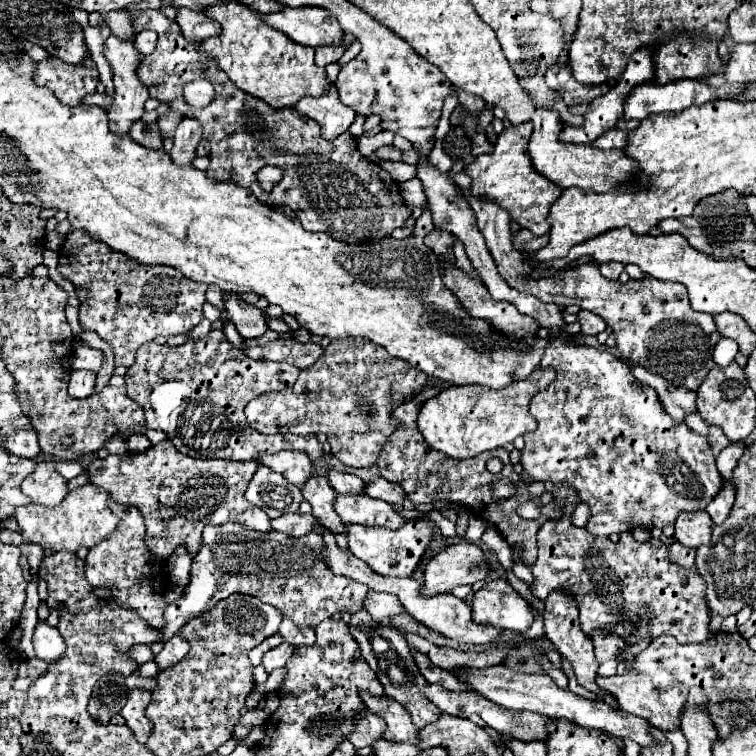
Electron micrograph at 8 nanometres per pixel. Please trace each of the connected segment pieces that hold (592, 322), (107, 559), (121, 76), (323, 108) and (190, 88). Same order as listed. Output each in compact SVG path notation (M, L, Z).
M581 310L581 312L577 314L577 318L579 318L579 324L581 324L581 332L583 332L583 334L597 336L597 334L603 332L605 326L607 326L603 318L599 318L597 314L587 312L587 310Z
M111 496L108 497L107 505L113 514L119 516L119 524L115 532L111 532L109 538L101 540L101 544L93 546L89 550L89 584L93 588L107 588L111 590L109 598L115 600L119 606L137 612L149 626L161 630L165 626L165 608L169 606L163 598L165 590L169 588L169 574L164 561L153 556L145 546L145 522L137 508L131 504L115 504Z
M109 36L105 46L103 46L103 56L107 58L107 62L111 64L113 70L113 82L115 82L115 102L111 104L107 116L109 116L109 130L117 136L125 136L129 132L129 126L137 120L141 120L143 104L149 98L149 92L145 90L145 84L141 84L139 76L137 76L137 68L143 62L143 56L137 52L137 48L133 46L133 40L123 40L117 36Z
M335 84L329 86L329 92L325 92L325 96L317 96L317 98L305 96L293 108L301 116L315 120L321 126L321 136L325 140L337 138L343 130L347 130L353 124L357 116L349 106L341 104Z
M195 78L193 82L185 84L185 88L183 88L183 98L185 98L185 102L187 102L189 106L193 106L193 108L203 108L203 106L207 106L209 102L213 102L213 98L215 98L215 88L213 88L213 84L211 84L209 80L205 80L205 78Z

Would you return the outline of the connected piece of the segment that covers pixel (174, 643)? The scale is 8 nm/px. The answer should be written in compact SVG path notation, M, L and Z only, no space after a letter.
M173 636L171 640L165 642L165 648L155 656L155 664L159 666L159 670L165 670L173 664L177 664L179 660L183 660L183 656L189 652L189 644L187 640Z

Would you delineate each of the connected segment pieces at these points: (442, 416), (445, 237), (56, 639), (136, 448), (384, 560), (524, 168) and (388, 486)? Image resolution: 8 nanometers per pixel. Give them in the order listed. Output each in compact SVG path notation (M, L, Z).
M535 368L529 378L517 380L501 390L491 390L487 386L451 386L423 404L417 418L419 432L433 450L451 458L473 458L483 450L493 450L535 430L537 424L529 412L531 398L543 392L553 380L553 368Z
M439 228L431 230L431 232L425 236L425 244L427 244L437 256L443 256L443 254L453 246L453 240L455 240L453 234L449 234L449 232L445 232L445 230L439 230Z
M39 622L33 634L33 646L37 658L45 662L57 662L65 654L65 642L61 640L61 634L55 626L49 626L47 622Z
M143 434L131 436L131 440L127 440L127 444L129 444L129 450L131 450L131 452L143 452L143 450L147 450L147 448L151 446L149 438L143 436Z
M421 518L421 520L409 520L405 522L403 528L391 530L391 528L371 528L371 526L359 526L359 524L347 524L347 548L351 550L353 556L363 560L373 572L381 576L403 576L409 578L421 558L425 556L429 542L433 538L433 522Z
M529 122L505 128L497 138L495 152L477 156L475 162L469 164L467 174L473 180L471 192L475 196L483 196L497 202L501 208L505 208L511 214L513 224L531 230L535 236L543 236L549 232L549 222L547 222L549 208L553 206L553 200L557 200L557 196L563 190L557 188L557 184L551 184L551 180L535 172L531 158L527 154L529 138L531 138Z
M381 476L375 478L375 480L371 480L371 482L367 482L367 484L365 484L365 492L367 492L369 496L381 498L381 500L385 500L385 502L389 502L389 504L403 504L403 500L405 500L403 490L397 488L397 486L393 486L391 482L387 482L387 480L381 478Z

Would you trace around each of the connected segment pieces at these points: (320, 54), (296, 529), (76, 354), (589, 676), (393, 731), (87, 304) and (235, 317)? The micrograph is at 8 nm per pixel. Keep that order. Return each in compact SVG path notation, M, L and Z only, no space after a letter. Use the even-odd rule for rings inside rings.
M321 46L315 48L315 64L317 66L327 66L331 62L337 62L343 56L345 50L341 50L341 46Z
M299 512L289 514L289 516L279 516L279 518L271 520L273 530L285 532L285 534L297 536L297 538L311 532L313 524L315 524L315 518L311 514L299 514Z
M81 346L81 348L75 348L73 350L73 358L71 358L71 366L75 370L91 370L91 372L99 372L101 368L101 362L103 362L103 354L95 348L87 348L87 346Z
M551 592L547 596L547 600L545 600L545 636L557 646L561 656L567 658L573 664L573 672L577 676L577 682L583 688L587 688L591 692L603 692L595 684L597 660L595 660L595 654L593 654L593 642L591 642L589 636L585 636L585 632L581 632L577 602L573 600L573 596L569 596L565 592Z
M361 692L361 700L365 702L365 706L373 712L377 712L385 722L387 728L383 732L385 740L391 742L413 742L417 744L417 728L413 728L413 720L409 716L409 712L405 712L405 708L401 708L401 704L397 704L393 698L389 696L373 696L369 692Z
M73 230L67 236L59 250L57 268L73 286L89 292L89 300L81 302L81 328L93 330L111 342L117 366L131 366L141 344L157 336L183 334L195 328L203 318L205 284L193 282L169 266L137 264L133 258L113 252L107 244L95 242L87 232Z
M229 294L225 300L225 310L229 314L229 320L237 326L237 332L249 340L259 338L267 332L267 322L263 320L263 310L243 302L237 294Z

